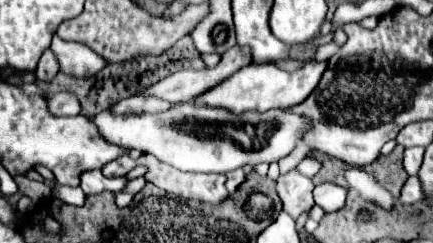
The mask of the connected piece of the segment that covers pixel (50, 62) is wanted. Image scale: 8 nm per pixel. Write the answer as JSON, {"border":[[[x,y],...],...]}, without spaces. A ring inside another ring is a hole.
{"border":[[[49,48],[49,50],[45,50],[45,54],[41,56],[39,66],[37,66],[37,70],[35,70],[37,80],[49,82],[57,72],[59,72],[59,62],[57,62],[57,56],[55,56],[55,54],[51,52],[51,48]]]}

